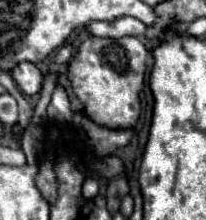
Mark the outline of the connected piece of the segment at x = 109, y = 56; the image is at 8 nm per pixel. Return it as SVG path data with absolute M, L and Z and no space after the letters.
M137 37L85 39L69 61L69 79L77 99L83 103L85 115L107 129L131 129L141 115L139 93L145 85L147 47Z

